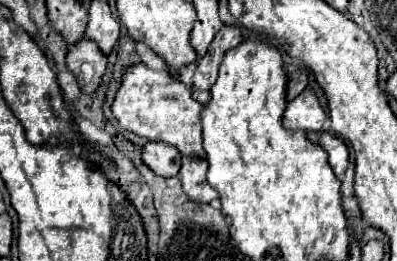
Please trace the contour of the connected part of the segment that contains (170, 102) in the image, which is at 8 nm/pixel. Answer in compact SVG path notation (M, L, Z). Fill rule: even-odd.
M144 64L132 66L122 76L122 86L112 102L112 112L124 130L144 136L154 142L176 146L184 156L206 158L202 148L200 114L204 104L194 100L192 88L170 76L166 70L152 70Z

